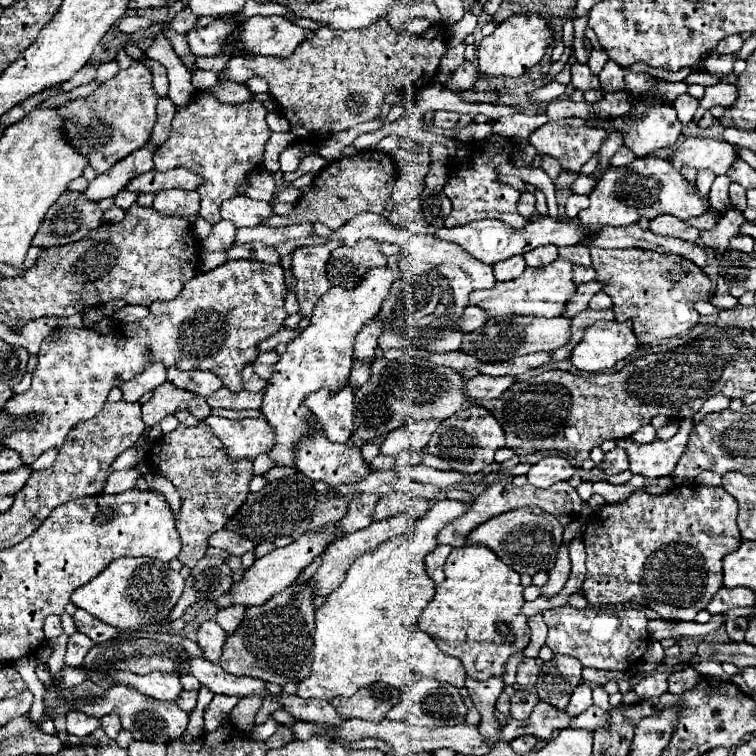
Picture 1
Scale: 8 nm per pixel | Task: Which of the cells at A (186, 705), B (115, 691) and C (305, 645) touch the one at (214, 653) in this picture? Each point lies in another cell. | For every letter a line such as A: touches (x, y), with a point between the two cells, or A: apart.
A: apart
B: apart
C: touches (222, 649)

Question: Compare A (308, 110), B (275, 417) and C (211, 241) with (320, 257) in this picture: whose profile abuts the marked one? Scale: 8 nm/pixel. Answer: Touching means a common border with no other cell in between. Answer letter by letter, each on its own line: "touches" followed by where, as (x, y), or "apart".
A: apart
B: touches (318, 300)
C: apart

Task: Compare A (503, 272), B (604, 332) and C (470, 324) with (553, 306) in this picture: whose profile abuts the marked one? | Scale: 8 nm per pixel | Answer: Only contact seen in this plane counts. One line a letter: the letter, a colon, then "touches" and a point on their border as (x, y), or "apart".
A: touches (513, 278)
B: apart
C: touches (481, 308)

